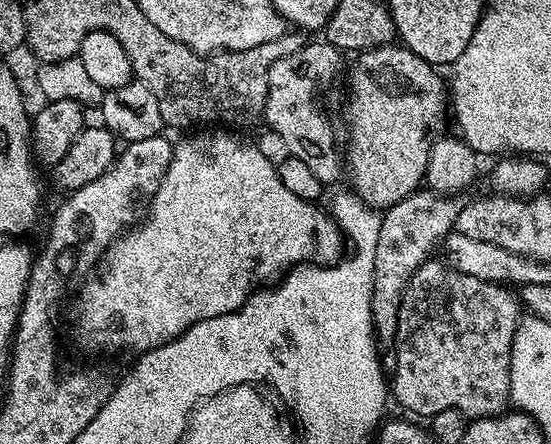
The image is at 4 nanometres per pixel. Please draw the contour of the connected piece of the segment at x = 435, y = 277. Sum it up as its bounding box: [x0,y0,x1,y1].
[388,257,524,421]

